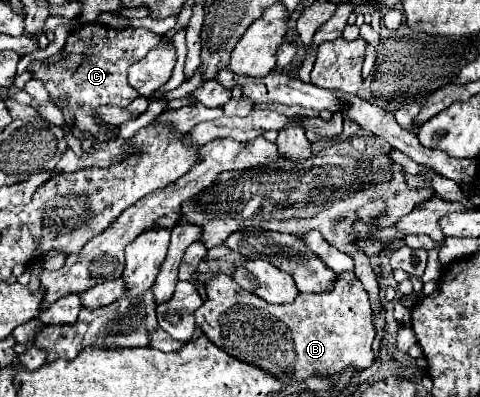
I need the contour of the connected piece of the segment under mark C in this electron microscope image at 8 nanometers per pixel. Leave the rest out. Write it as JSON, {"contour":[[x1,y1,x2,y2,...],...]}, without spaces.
{"contour":[[83,24,69,34,59,62,45,64,45,60,33,60,27,70,33,78,43,82,53,100,61,100,63,96,67,98,67,108,75,122,75,112,79,108,93,114,99,106,129,106,139,94,127,84,127,68,157,44,159,36,145,28,115,30,103,24]]}

